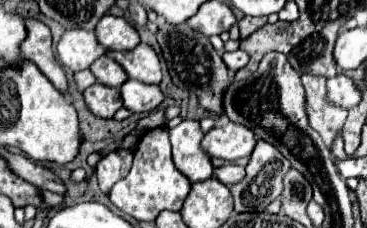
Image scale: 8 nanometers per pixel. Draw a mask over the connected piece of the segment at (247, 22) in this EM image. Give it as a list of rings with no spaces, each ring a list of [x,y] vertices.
[[[244,16],[240,22],[238,22],[238,28],[240,28],[240,38],[246,38],[250,36],[254,30],[258,30],[260,26],[266,24],[266,18],[252,18],[252,16]]]

